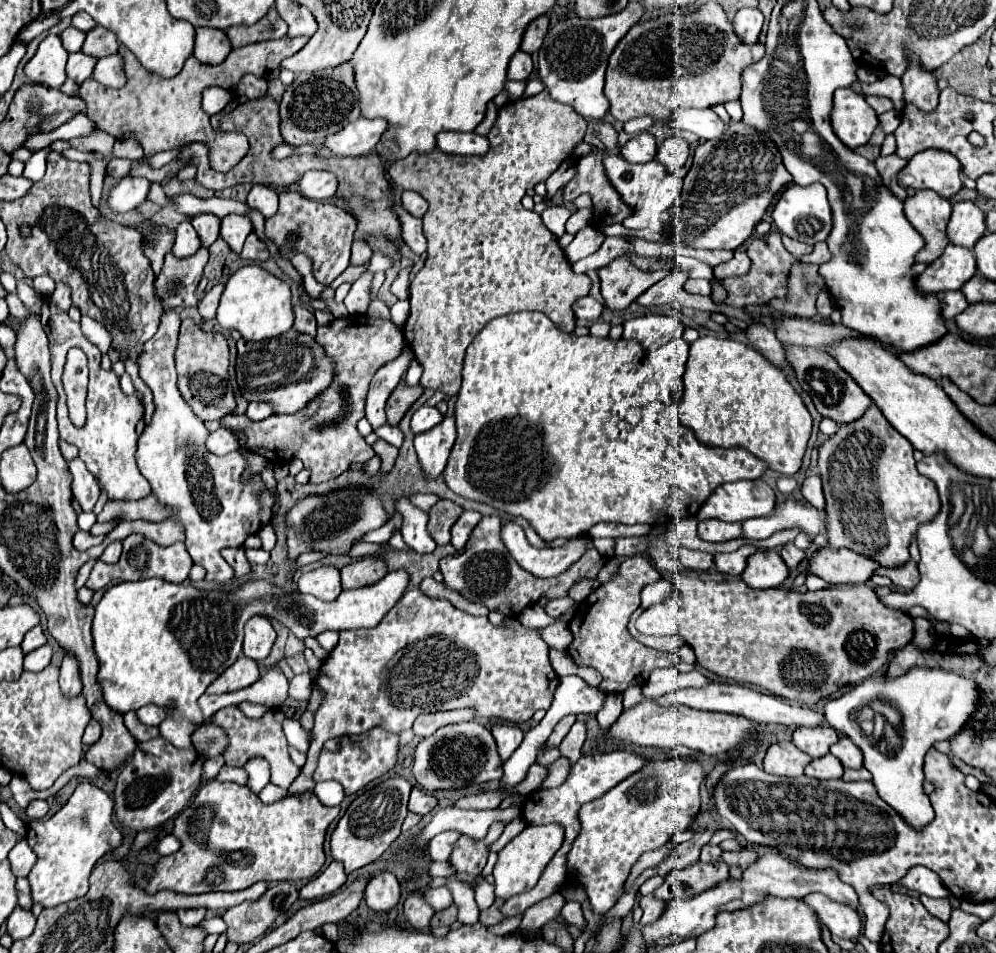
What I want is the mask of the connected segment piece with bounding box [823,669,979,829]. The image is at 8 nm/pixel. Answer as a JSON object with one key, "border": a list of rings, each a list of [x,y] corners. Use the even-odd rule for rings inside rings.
{"border":[[[911,669],[907,675],[897,679],[885,681],[885,677],[871,677],[841,697],[827,697],[823,701],[823,711],[827,723],[833,729],[849,735],[853,743],[863,751],[863,765],[873,775],[873,785],[877,787],[879,797],[889,803],[909,825],[921,829],[933,819],[933,807],[929,797],[923,793],[923,757],[935,741],[945,739],[943,731],[951,731],[951,737],[959,733],[969,715],[975,711],[977,695],[979,693],[975,683],[955,673],[941,669]],[[875,699],[889,703],[901,713],[901,747],[893,755],[881,753],[873,745],[867,747],[863,729],[855,719],[859,709],[867,703],[875,703]]]}

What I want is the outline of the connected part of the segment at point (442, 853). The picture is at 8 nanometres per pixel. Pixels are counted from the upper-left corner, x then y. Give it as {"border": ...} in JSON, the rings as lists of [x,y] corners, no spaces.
{"border":[[[445,831],[445,833],[439,833],[435,835],[431,841],[429,841],[429,855],[433,861],[447,861],[449,859],[449,853],[451,853],[451,847],[453,843],[459,839],[459,833],[455,831]]]}

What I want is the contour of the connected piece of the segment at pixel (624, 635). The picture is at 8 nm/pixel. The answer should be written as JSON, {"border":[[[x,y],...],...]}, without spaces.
{"border":[[[633,555],[627,557],[621,567],[619,573],[615,575],[613,581],[599,585],[585,601],[593,601],[591,605],[585,605],[585,609],[581,609],[581,613],[573,615],[569,629],[573,633],[573,643],[569,645],[569,655],[573,657],[573,661],[577,665],[587,665],[597,669],[603,675],[603,681],[599,685],[601,691],[607,693],[623,693],[627,687],[631,685],[645,685],[651,671],[645,675],[639,675],[643,669],[643,649],[639,641],[635,641],[627,629],[629,617],[631,613],[639,607],[639,593],[645,585],[659,581],[661,575],[655,571],[655,567],[651,565],[651,561],[643,555]]]}

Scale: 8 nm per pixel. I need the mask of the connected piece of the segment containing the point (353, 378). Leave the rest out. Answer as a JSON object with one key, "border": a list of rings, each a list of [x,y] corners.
{"border":[[[349,315],[343,319],[335,319],[325,327],[317,327],[315,341],[317,341],[317,345],[321,345],[325,349],[325,355],[333,361],[333,367],[335,367],[335,377],[333,377],[329,389],[325,389],[325,393],[321,393],[321,397],[315,397],[305,409],[301,409],[293,415],[271,415],[263,421],[253,423],[245,415],[229,413],[223,419],[219,419],[219,423],[221,423],[221,427],[229,429],[235,437],[241,439],[241,435],[243,435],[249,451],[267,455],[267,459],[273,463],[301,459],[303,465],[307,469],[311,469],[309,481],[323,483],[333,477],[339,477],[343,471],[347,471],[349,463],[353,463],[353,461],[365,463],[375,455],[371,445],[367,445],[365,439],[359,435],[357,421],[361,417],[365,417],[365,395],[367,395],[367,387],[369,387],[373,373],[387,361],[393,361],[399,357],[399,329],[389,319],[369,319],[365,315]]]}

